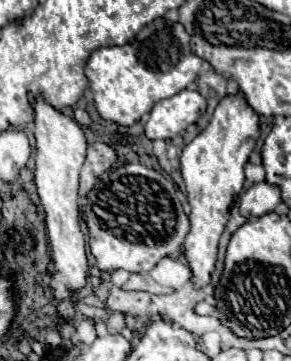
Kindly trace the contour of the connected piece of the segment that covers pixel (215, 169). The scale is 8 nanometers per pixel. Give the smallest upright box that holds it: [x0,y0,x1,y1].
[180,94,260,288]

